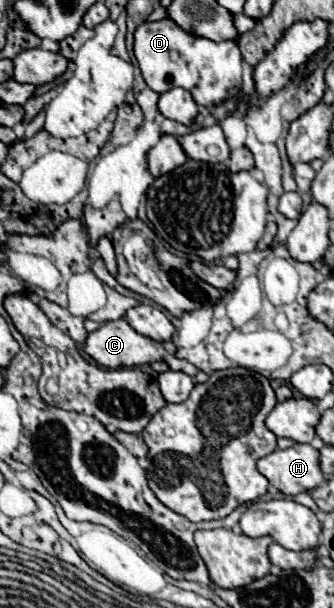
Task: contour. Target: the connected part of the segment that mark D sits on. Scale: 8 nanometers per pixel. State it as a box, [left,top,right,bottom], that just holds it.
[133,20,243,108]

